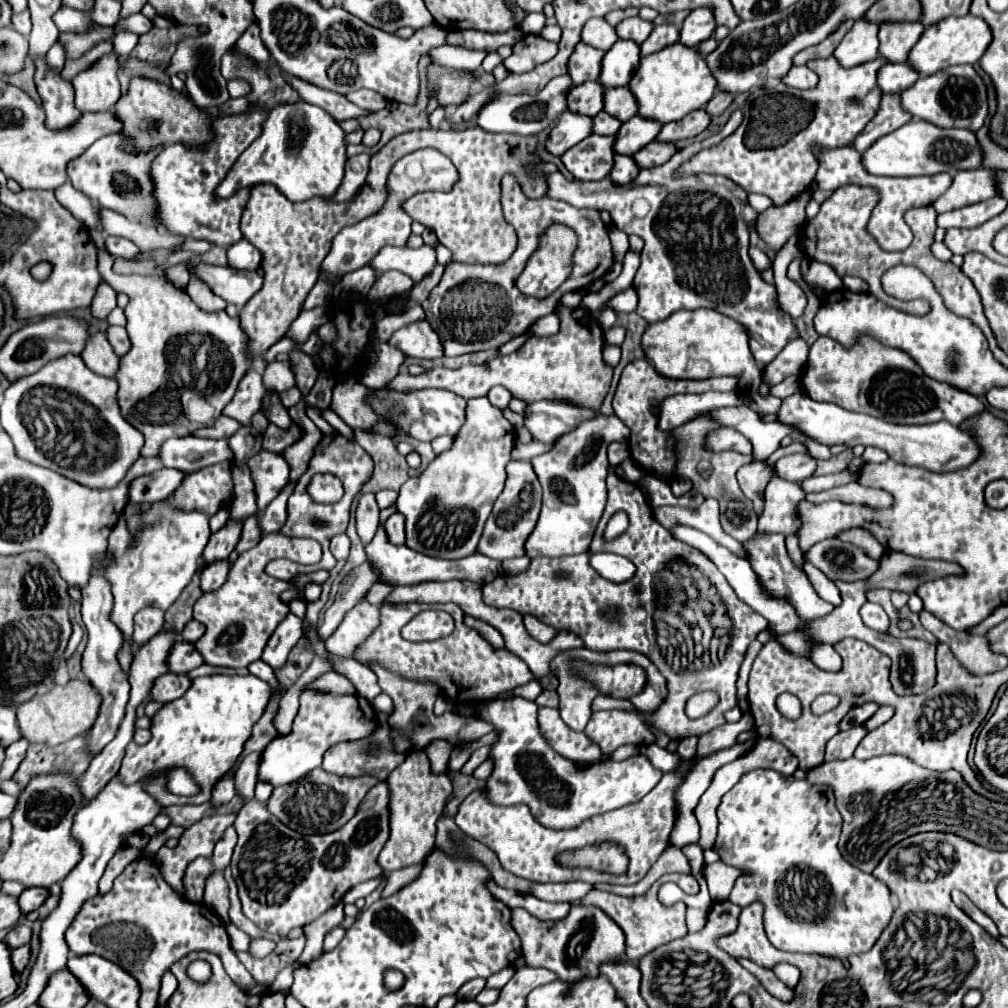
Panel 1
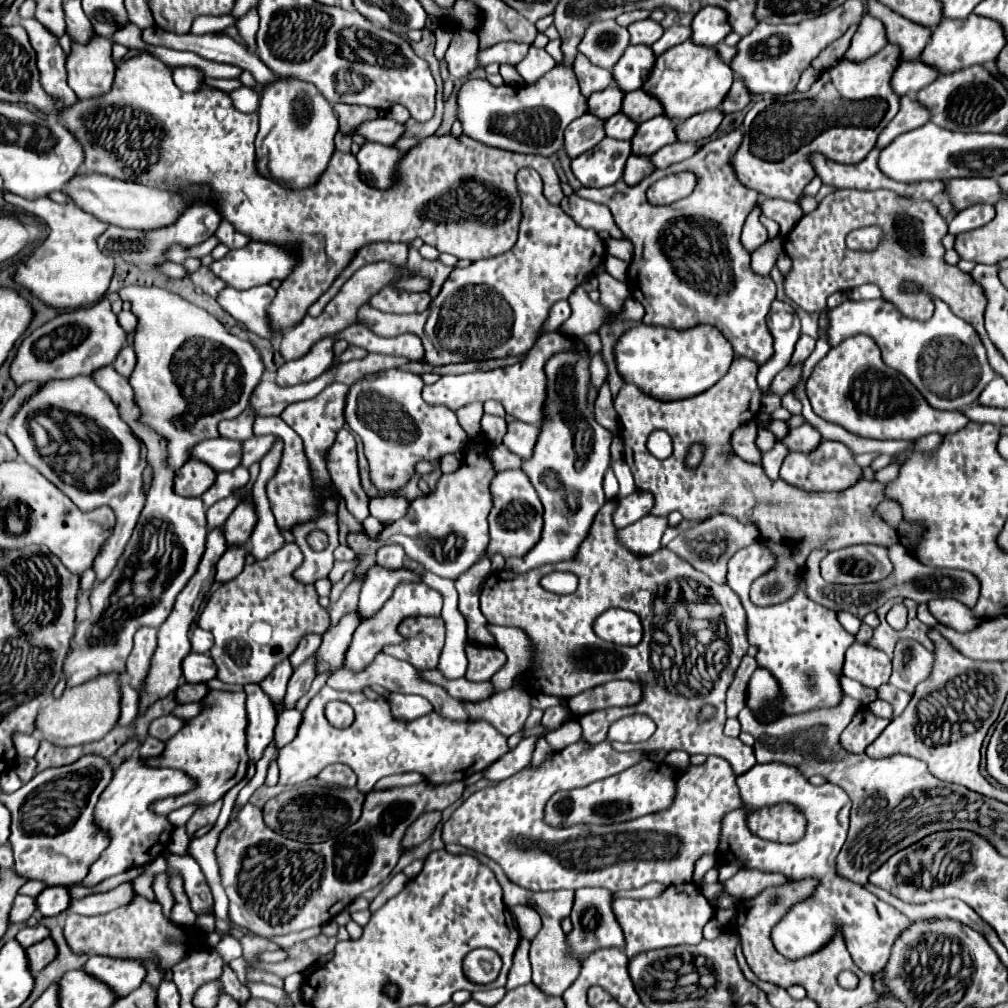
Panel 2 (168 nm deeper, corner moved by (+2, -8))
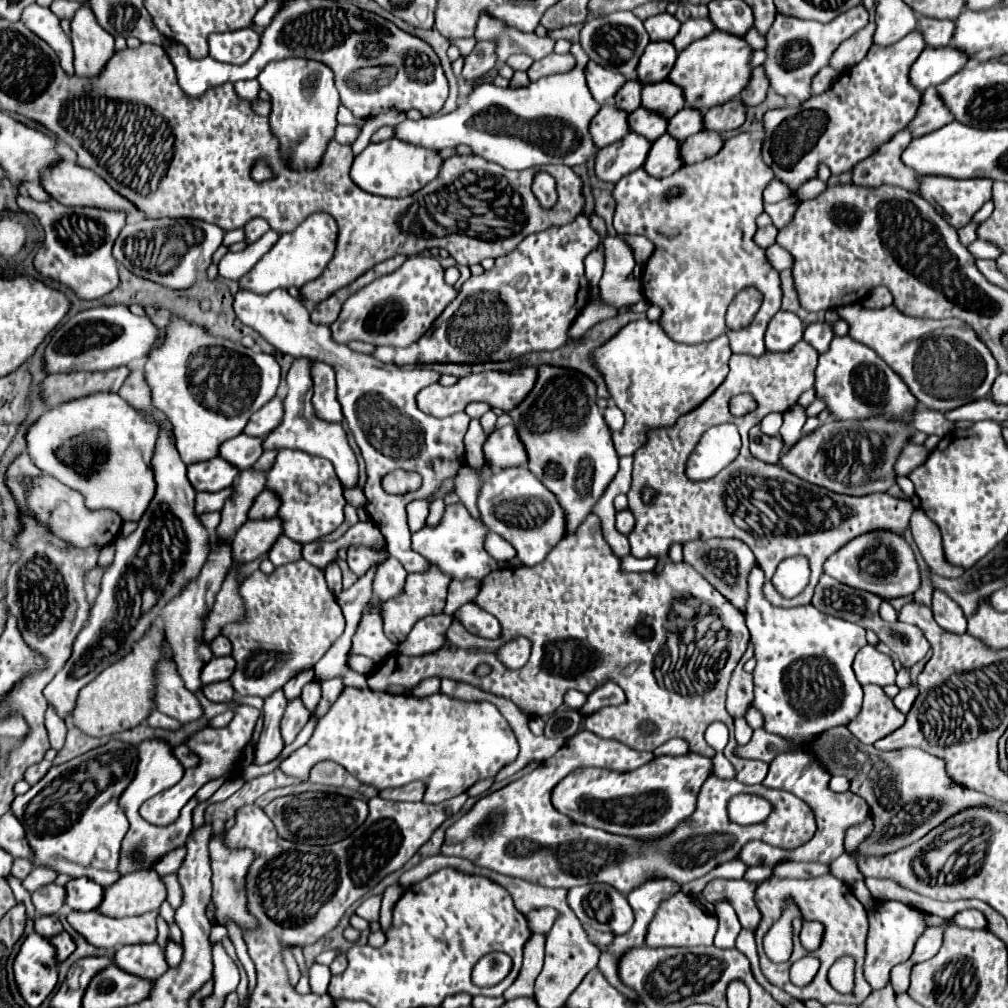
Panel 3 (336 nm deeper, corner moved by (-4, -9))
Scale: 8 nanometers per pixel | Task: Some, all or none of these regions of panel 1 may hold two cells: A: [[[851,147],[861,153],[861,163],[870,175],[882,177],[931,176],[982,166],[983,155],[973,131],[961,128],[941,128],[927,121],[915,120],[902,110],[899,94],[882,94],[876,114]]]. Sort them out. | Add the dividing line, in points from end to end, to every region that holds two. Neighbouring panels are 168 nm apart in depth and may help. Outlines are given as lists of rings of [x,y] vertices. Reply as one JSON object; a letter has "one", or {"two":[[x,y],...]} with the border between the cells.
{"A":{"two":[[912,117],[898,128],[880,136],[861,153]]}}

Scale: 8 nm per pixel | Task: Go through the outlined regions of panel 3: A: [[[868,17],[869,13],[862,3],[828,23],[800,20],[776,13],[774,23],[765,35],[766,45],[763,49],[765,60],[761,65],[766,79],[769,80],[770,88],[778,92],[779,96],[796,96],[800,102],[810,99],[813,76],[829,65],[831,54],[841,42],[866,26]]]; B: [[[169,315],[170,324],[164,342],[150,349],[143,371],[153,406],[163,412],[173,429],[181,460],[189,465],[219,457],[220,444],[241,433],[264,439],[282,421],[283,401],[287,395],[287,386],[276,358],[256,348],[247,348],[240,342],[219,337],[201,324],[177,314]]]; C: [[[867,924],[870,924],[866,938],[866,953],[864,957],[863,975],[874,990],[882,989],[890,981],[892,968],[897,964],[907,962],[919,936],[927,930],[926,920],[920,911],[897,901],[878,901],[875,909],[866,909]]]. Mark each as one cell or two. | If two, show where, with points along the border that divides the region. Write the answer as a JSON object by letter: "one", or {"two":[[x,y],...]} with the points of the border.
{"A":"one","B":{"two":[[282,379],[276,389],[276,393],[248,419],[242,428],[243,432]]},"C":"one"}

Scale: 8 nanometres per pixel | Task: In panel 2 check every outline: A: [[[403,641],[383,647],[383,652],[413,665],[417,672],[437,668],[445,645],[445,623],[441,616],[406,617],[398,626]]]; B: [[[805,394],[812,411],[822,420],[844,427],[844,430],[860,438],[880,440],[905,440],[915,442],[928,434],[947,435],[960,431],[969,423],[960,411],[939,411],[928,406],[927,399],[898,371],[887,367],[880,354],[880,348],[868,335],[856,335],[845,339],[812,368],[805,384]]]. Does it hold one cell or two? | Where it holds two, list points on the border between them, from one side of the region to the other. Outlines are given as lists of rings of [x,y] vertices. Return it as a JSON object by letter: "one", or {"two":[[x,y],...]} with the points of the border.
{"A":"one","B":"one"}

